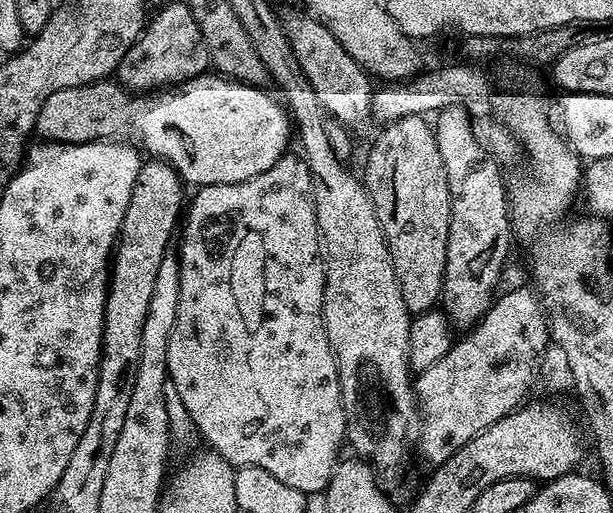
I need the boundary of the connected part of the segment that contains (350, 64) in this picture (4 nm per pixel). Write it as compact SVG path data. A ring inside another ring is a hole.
M293 16L284 25L289 36L290 44L294 48L295 57L302 67L302 74L310 80L320 102L326 107L328 115L338 120L350 130L364 126L373 116L374 81L370 73L366 72L361 64L343 48L339 38L331 34L329 27L316 16Z

